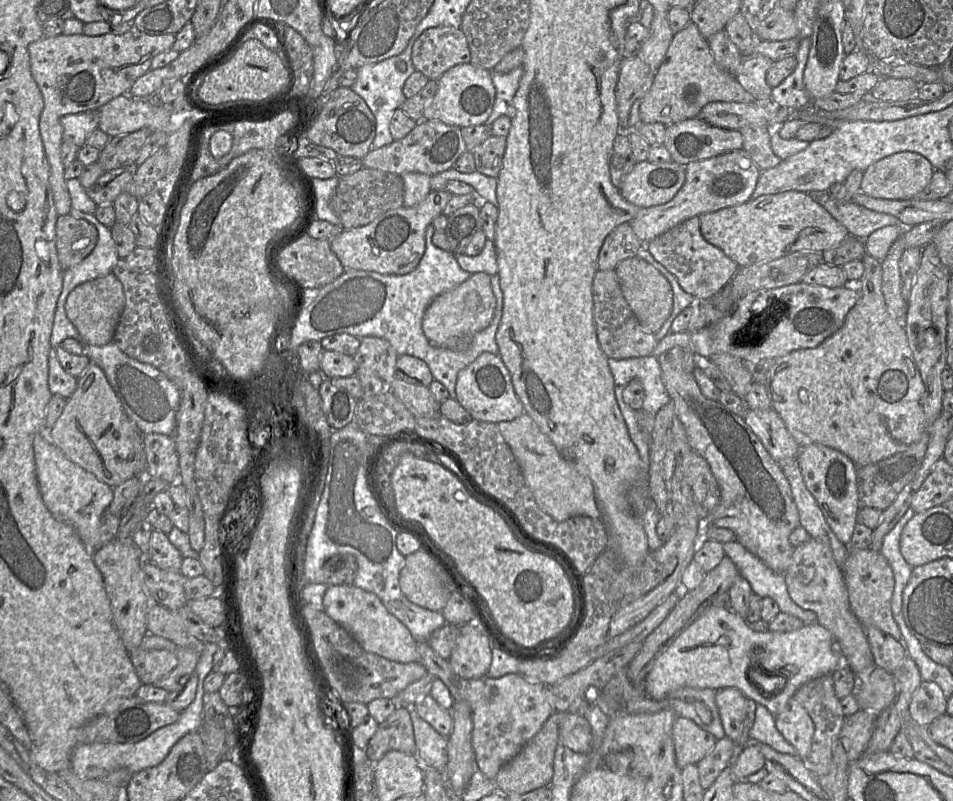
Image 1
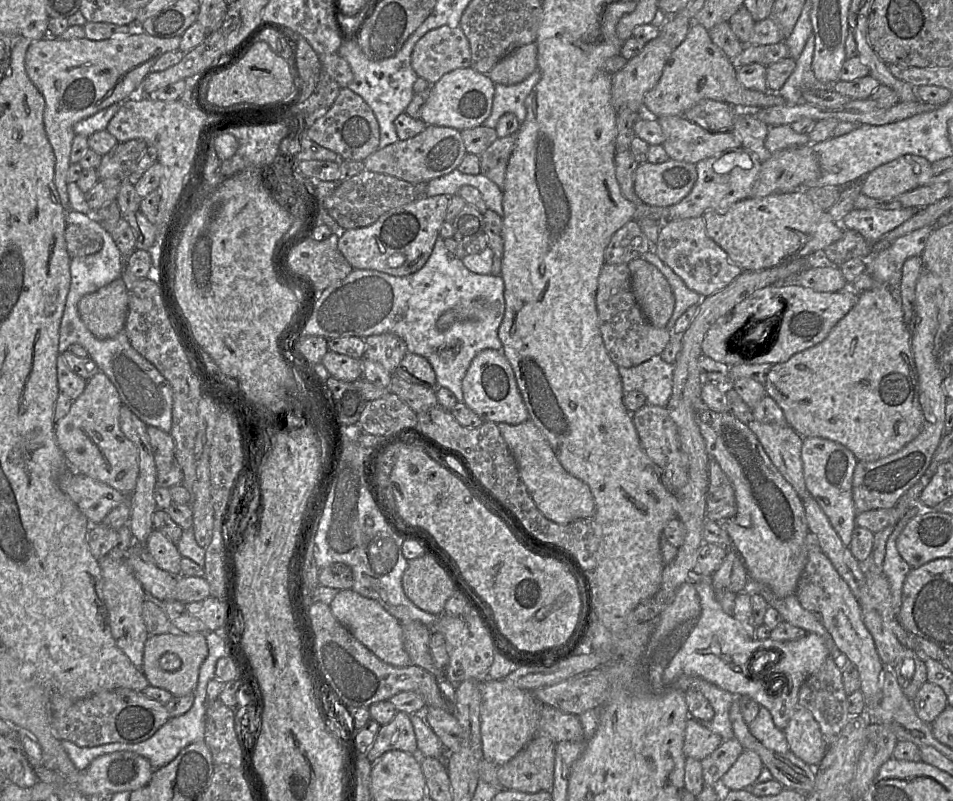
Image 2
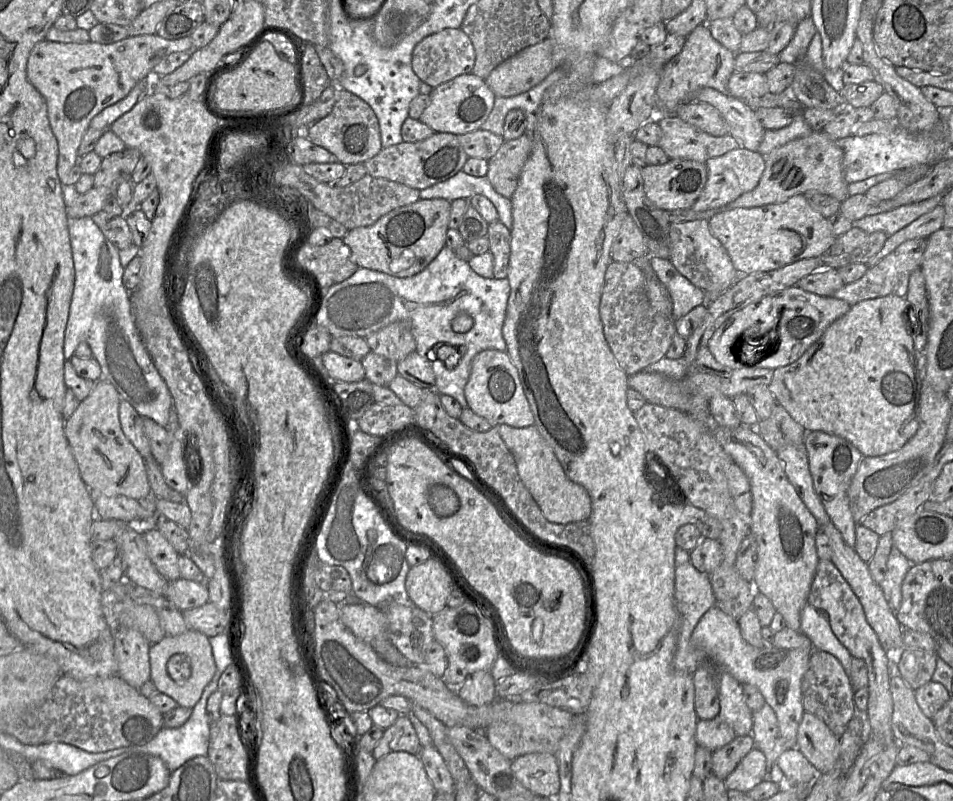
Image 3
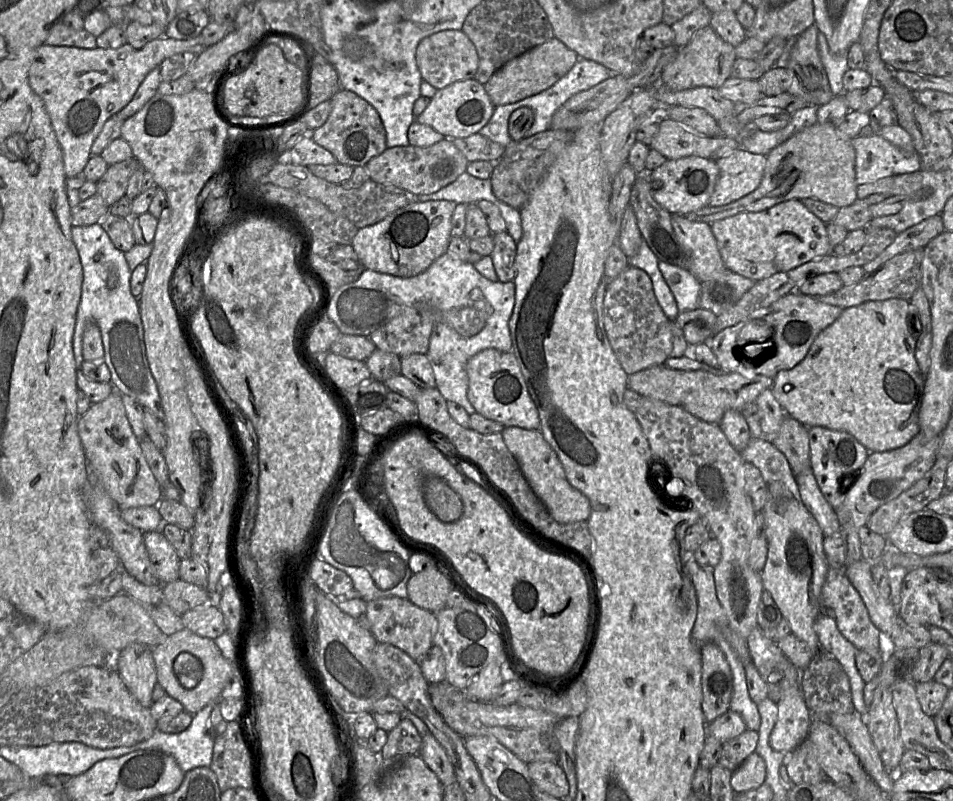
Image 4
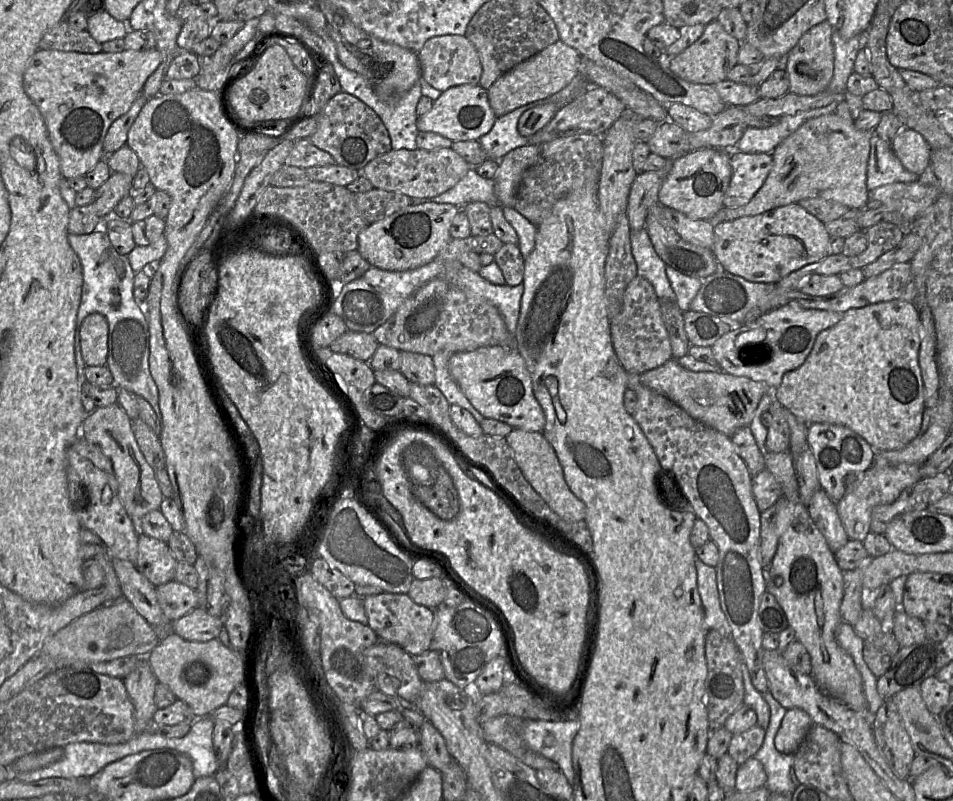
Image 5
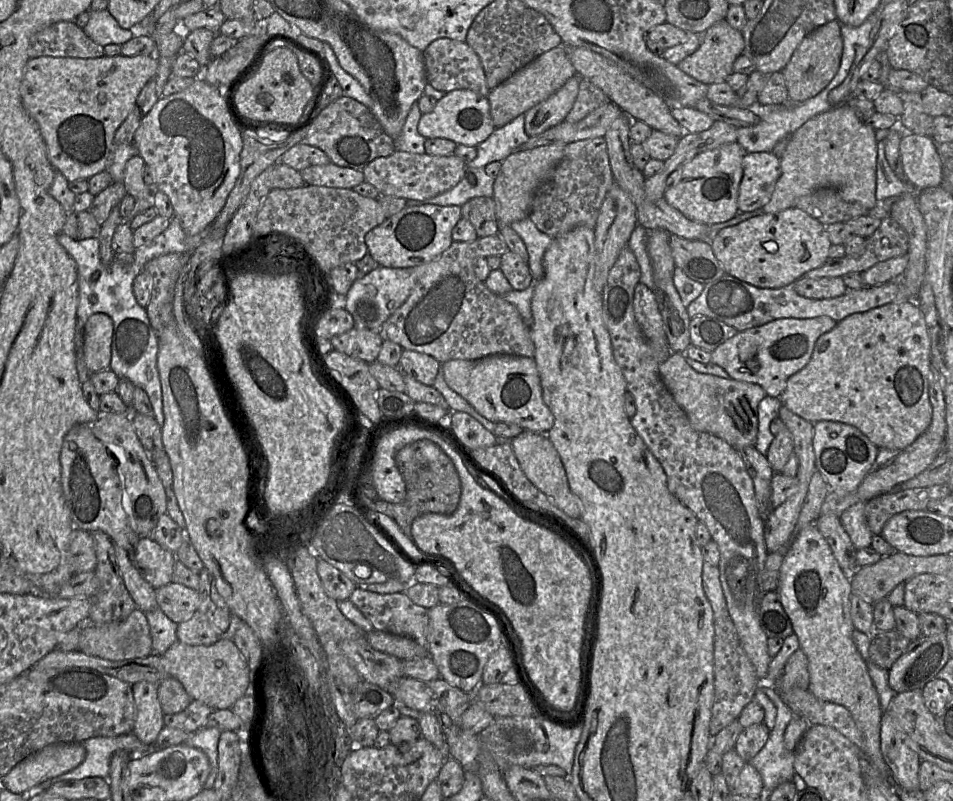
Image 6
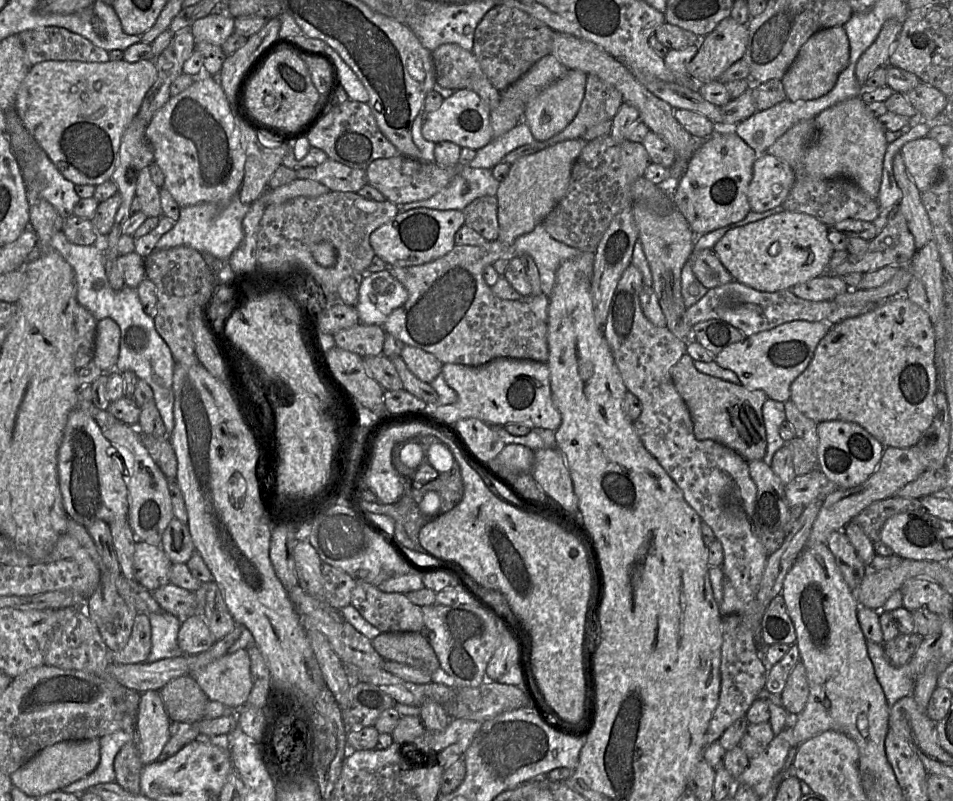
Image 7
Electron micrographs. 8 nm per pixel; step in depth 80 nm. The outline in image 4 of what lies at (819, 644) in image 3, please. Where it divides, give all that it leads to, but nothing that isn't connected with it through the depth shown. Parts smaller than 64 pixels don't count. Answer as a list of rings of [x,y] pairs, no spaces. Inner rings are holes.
[[[820,614],[814,622],[814,630],[824,653],[834,656],[841,664],[850,682],[853,709],[860,715],[866,715],[867,706],[863,699],[863,681],[855,663],[858,651],[839,631],[835,618]]]

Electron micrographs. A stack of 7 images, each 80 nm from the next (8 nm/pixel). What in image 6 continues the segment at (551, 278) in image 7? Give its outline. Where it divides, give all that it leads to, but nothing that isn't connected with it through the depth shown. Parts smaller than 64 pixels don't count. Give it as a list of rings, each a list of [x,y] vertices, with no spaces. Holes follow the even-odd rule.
[[[529,218],[513,222],[510,227],[526,247],[529,256],[527,264],[534,281],[540,281],[544,276],[543,257],[553,238],[539,231]]]

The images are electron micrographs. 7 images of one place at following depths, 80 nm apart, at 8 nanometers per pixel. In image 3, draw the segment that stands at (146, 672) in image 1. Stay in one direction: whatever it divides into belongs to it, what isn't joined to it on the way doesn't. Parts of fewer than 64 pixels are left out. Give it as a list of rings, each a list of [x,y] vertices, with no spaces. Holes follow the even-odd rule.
[[[187,630],[180,635],[165,635],[149,648],[150,680],[157,690],[173,698],[179,706],[193,709],[216,672],[209,638]]]

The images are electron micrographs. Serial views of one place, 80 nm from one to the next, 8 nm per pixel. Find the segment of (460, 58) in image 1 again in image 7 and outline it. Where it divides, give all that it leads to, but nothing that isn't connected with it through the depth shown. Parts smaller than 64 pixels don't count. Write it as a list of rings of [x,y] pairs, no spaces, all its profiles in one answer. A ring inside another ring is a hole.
[[[445,43],[432,51],[436,84],[447,89],[467,89],[477,93],[490,112],[499,104],[500,92],[483,72],[473,51],[455,43]]]

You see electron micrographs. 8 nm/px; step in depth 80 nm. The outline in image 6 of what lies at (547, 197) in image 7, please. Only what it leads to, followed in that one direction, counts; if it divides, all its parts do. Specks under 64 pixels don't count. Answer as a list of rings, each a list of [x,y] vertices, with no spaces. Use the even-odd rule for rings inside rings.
[[[554,143],[530,150],[513,152],[501,162],[500,172],[494,178],[493,186],[495,216],[499,227],[510,226],[513,222],[528,218],[536,191],[548,179],[555,166],[563,158],[565,147],[565,143]]]

